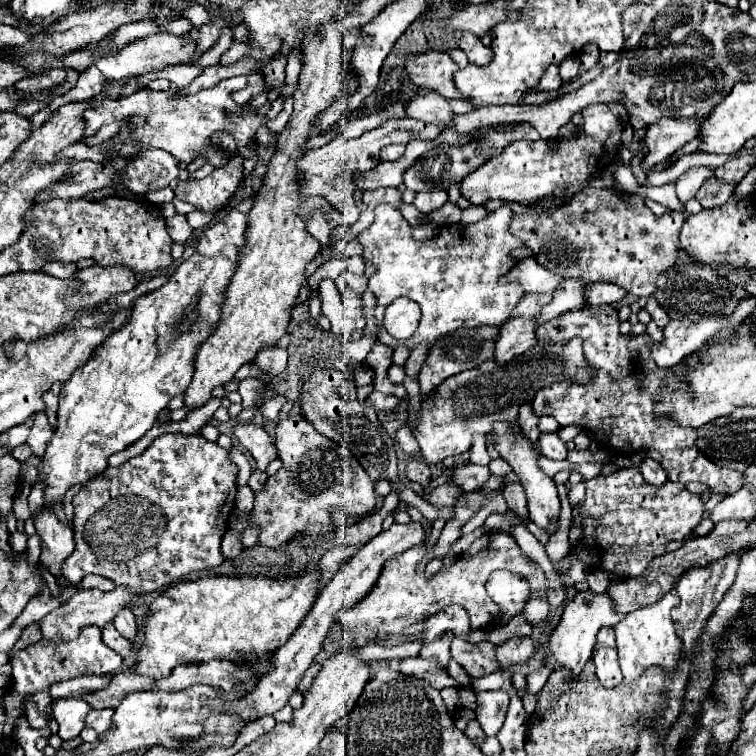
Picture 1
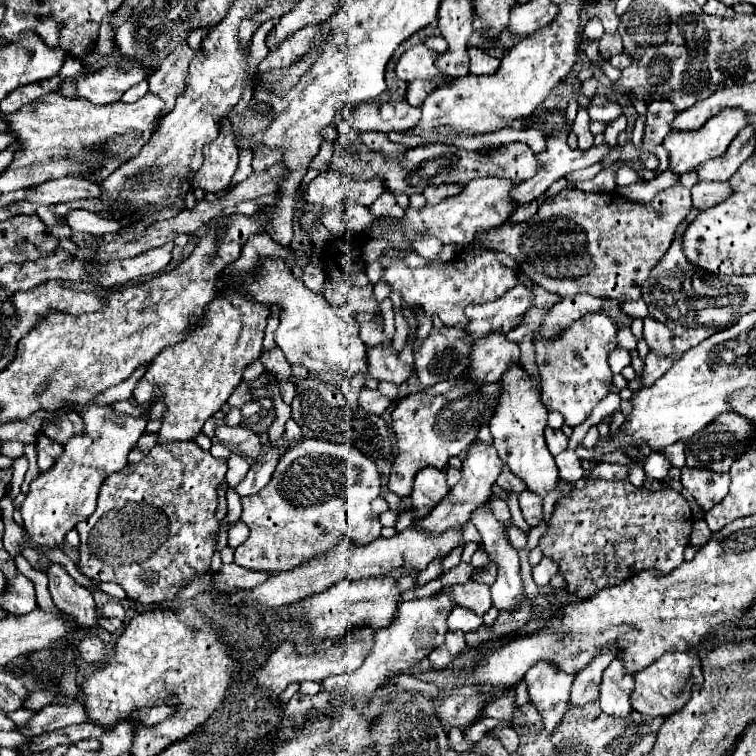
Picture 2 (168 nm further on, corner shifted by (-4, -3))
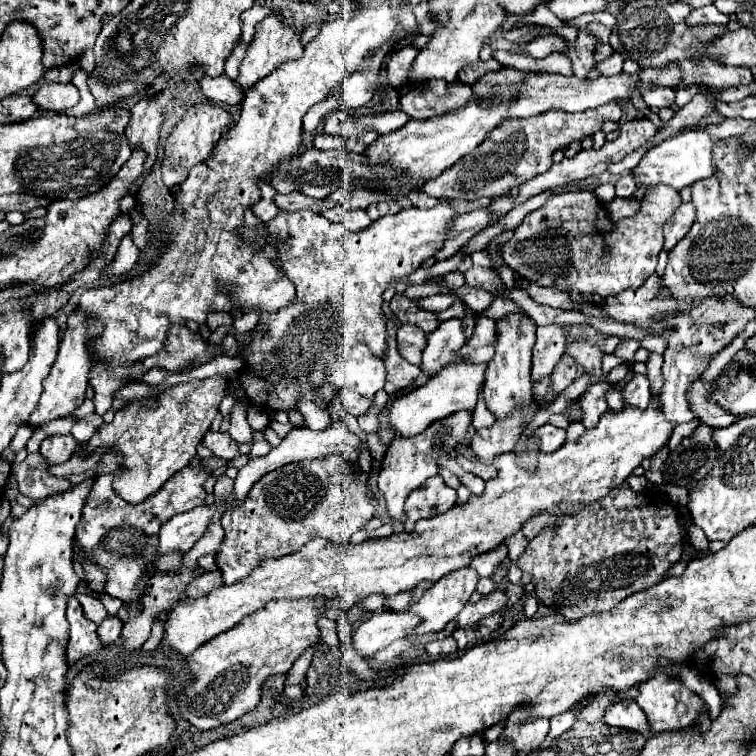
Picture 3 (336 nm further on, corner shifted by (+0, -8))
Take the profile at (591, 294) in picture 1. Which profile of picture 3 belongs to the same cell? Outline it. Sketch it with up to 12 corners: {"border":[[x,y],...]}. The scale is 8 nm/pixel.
{"border":[[538,326],[532,382],[554,370],[566,346],[566,328]]}

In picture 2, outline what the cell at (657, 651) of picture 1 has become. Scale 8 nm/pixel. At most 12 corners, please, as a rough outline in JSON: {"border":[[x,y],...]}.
{"border":[[664,653],[634,673],[632,709],[668,717],[702,683],[698,655]]}

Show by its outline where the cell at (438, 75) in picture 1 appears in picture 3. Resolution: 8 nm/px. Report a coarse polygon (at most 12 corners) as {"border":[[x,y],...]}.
{"border":[[414,46],[391,54],[387,64],[388,85],[405,86],[412,62]]}

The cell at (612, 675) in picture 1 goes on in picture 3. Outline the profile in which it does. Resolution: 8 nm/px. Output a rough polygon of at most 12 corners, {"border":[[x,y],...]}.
{"border":[[634,700],[612,704],[604,720],[610,726],[650,734],[646,714]]}

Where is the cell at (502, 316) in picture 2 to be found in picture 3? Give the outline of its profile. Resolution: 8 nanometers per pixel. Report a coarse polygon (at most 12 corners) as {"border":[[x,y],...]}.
{"border":[[460,320],[426,334],[420,370],[436,376],[462,362]]}

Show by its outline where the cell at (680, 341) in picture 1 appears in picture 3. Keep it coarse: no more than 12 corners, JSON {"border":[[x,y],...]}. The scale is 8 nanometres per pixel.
{"border":[[642,374],[624,388],[624,406],[646,410],[650,404],[648,378]]}

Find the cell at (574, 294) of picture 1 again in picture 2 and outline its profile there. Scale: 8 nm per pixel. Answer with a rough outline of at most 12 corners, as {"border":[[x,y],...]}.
{"border":[[532,307],[506,337],[522,341],[536,333],[550,309]]}

